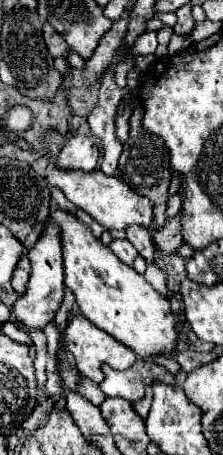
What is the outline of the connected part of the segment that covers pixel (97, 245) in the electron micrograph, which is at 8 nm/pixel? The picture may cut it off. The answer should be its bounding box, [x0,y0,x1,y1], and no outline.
[50,207,178,359]

